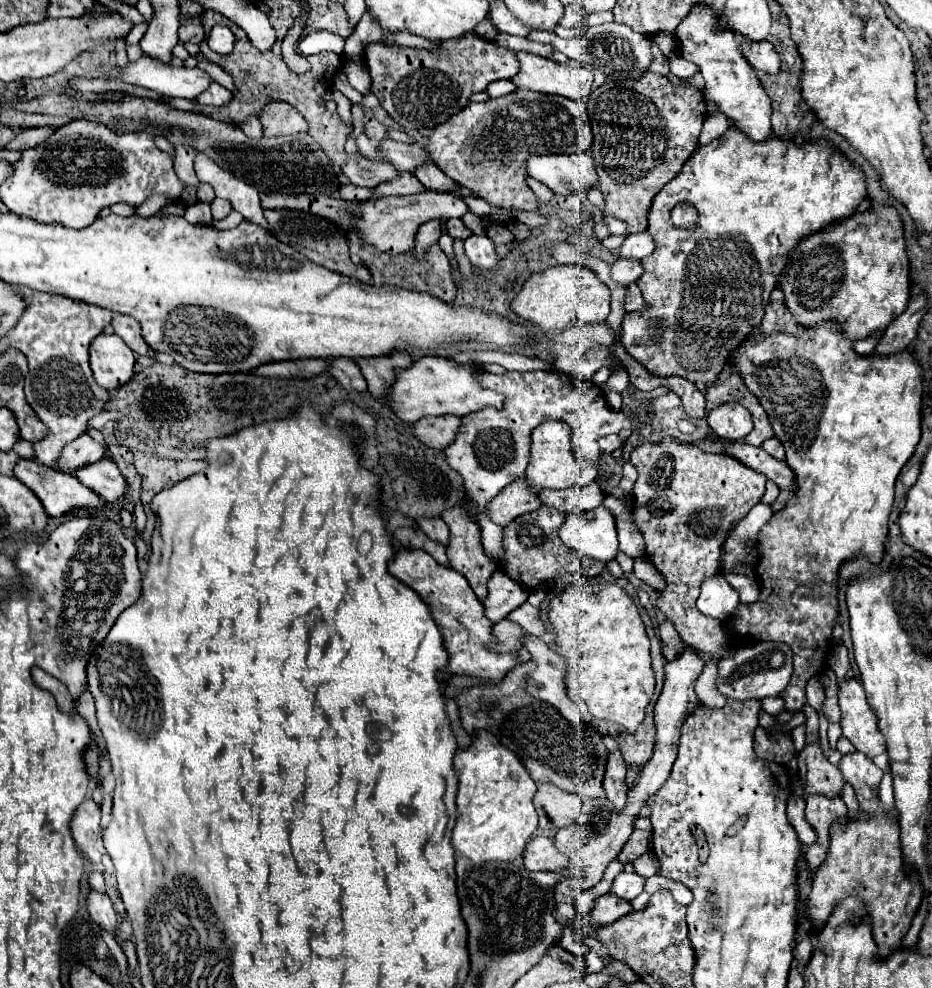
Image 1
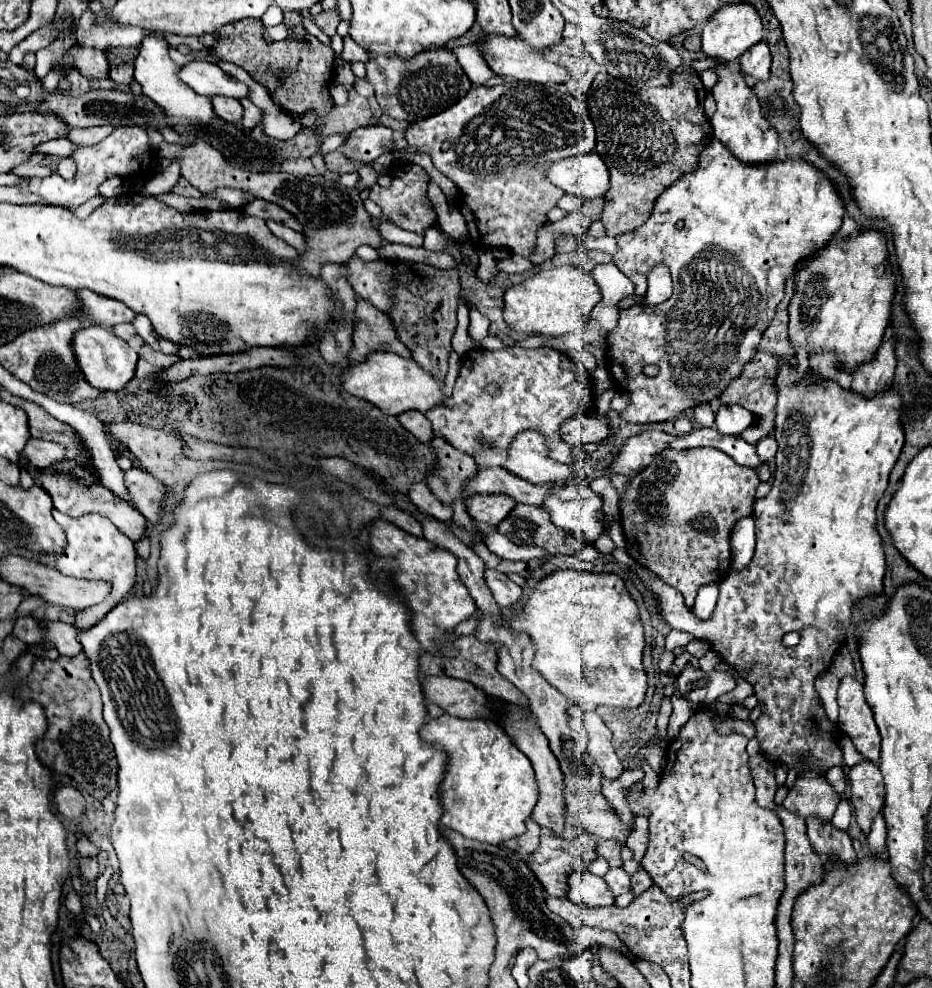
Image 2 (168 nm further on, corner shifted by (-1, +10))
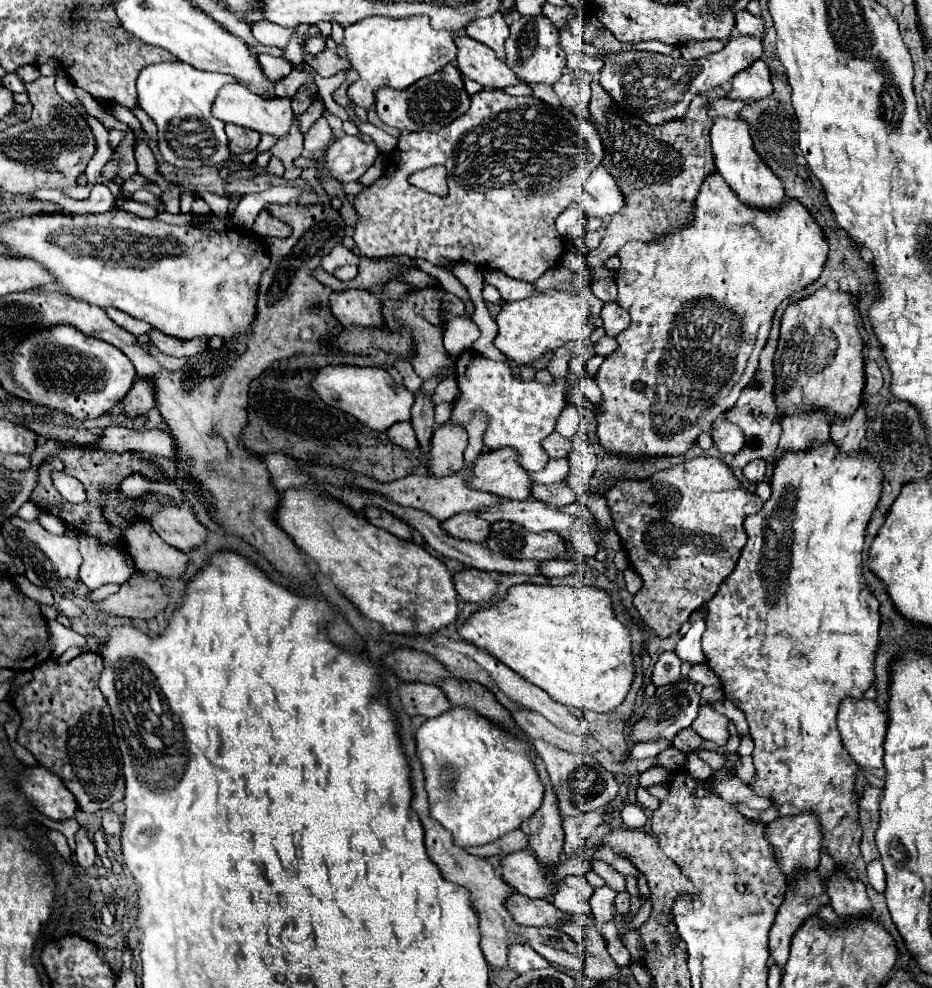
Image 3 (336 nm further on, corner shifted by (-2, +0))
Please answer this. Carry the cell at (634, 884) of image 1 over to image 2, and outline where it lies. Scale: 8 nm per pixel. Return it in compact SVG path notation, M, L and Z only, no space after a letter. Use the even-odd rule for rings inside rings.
M623 867L609 869L603 879L605 879L605 883L607 883L607 887L609 887L613 897L617 897L621 893L627 893L631 889L631 877L623 871Z

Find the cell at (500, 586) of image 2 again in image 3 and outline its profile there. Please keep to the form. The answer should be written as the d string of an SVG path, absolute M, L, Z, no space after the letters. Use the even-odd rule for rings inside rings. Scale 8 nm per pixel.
M464 569L460 573L454 573L454 585L458 595L464 601L472 601L472 603L488 603L494 599L496 595L496 587L498 583L486 573L486 571L478 571L478 569Z

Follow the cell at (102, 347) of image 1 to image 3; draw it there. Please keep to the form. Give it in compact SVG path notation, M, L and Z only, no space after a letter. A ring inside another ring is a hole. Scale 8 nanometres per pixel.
M58 325L56 329L34 333L26 341L22 341L22 345L14 349L12 375L18 381L20 391L26 393L26 399L48 405L52 409L60 409L80 421L108 413L126 397L136 381L136 369L132 361L120 353L120 349L112 347L110 343L86 337L70 325Z

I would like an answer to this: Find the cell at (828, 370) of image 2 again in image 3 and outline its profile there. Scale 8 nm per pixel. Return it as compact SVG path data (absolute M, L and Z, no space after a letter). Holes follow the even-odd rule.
M820 409L820 411L802 411L794 413L792 417L784 417L784 433L778 443L774 459L782 457L786 451L802 451L810 445L812 439L826 441L830 437L830 417Z

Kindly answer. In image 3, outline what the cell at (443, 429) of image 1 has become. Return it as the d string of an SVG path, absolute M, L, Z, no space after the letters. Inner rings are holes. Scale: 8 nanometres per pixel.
M394 423L386 433L388 433L390 441L400 445L402 449L406 449L406 451L418 449L418 439L416 439L416 433L410 423Z

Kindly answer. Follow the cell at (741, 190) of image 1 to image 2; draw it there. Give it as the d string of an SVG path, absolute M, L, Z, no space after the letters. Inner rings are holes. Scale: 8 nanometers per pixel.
M713 139L709 143L709 147L705 147L705 151L701 151L701 161L697 171L683 175L673 187L667 187L655 207L651 217L637 229L623 233L617 237L617 253L613 257L613 263L621 269L621 273L625 273L633 285L635 285L635 295L641 299L637 305L633 305L631 309L623 309L619 313L619 321L617 327L613 331L609 331L607 335L607 347L609 347L609 357L613 363L609 363L609 373L615 381L617 391L625 391L629 393L629 405L619 413L619 417L627 423L663 423L663 421L671 421L675 417L679 417L681 413L709 403L715 397L719 397L727 385L737 379L743 371L743 367L753 359L753 355L757 353L757 345L761 341L761 335L765 333L765 329L769 327L773 315L775 315L775 307L779 305L779 301L783 299L783 289L785 289L785 279L793 273L793 269L797 269L805 259L813 257L821 247L825 247L835 233L841 227L841 221L845 217L845 209L841 207L841 197L835 189L835 185L813 165L801 161L801 159L785 159L785 161L777 161L777 163L769 163L765 167L749 167L745 163L737 163L733 159L733 155L729 155L729 151L725 151L725 147L721 147L721 143L717 143L717 139ZM665 261L667 267L671 269L671 277L673 277L673 295L659 305L645 305L643 297L647 291L647 273L651 271L651 267L655 267L657 263ZM645 365L657 365L659 367L659 375L649 379L641 373L641 369Z

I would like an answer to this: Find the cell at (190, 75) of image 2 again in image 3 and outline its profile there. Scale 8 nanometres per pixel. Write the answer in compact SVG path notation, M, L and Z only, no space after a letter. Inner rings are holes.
M232 83L232 85L224 85L216 97L216 103L212 105L212 115L222 119L222 121L230 121L248 129L254 129L258 133L272 133L276 137L282 137L288 133L290 123L292 123L292 107L290 107L290 99L262 99L254 93L250 93L244 85Z

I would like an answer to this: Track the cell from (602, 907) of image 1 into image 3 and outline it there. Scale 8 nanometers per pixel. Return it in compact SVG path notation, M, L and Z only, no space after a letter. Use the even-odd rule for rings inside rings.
M570 875L558 885L558 891L554 893L552 903L560 911L566 911L572 915L590 915L590 897L592 897L592 887L588 879Z

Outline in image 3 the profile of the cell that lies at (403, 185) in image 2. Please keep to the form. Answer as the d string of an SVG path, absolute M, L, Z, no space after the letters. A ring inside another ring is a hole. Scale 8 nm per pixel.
M480 91L476 95L472 95L472 103L470 103L470 109L454 119L454 123L442 127L440 131L436 133L428 133L428 131L416 131L416 133L402 133L400 139L398 139L400 147L394 149L390 161L388 161L388 167L384 171L384 175L372 183L368 189L364 189L362 193L356 195L354 199L354 209L358 211L360 215L360 221L356 225L356 231L354 231L354 241L356 245L360 247L360 253L364 255L370 255L370 257L390 257L390 255L408 255L408 257L420 257L420 259L426 259L434 265L442 265L444 261L468 261L468 263L476 263L480 267L490 267L490 269L500 269L504 271L506 275L514 277L514 279L520 279L520 281L536 281L542 273L546 273L550 267L558 265L560 257L563 256L565 251L565 245L562 238L556 230L555 221L556 217L574 201L572 193L558 193L558 187L576 187L576 185L582 185L586 181L586 177L590 175L590 171L594 167L600 165L602 161L602 141L598 137L598 131L592 123L586 123L582 119L578 119L572 111L560 107L560 105L548 105L544 103L542 99L536 99L532 95L526 95L526 97L512 97L512 95L506 95L504 91ZM434 165L444 165L446 171L448 171L448 195L446 197L438 197L438 195L432 195L424 189L418 189L414 185L408 183L408 177L420 169L428 169L428 167L434 167Z

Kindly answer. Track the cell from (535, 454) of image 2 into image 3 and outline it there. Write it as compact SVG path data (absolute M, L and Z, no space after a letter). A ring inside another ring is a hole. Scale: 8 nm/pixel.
M500 449L482 453L476 459L470 485L506 499L528 499L532 497L534 483L528 471L516 461L514 449Z

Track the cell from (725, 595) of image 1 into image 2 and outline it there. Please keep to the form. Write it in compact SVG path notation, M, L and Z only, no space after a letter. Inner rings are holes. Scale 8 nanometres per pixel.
M711 583L709 587L701 587L701 591L697 593L697 599L695 599L695 605L691 607L691 613L705 621L711 617L715 603L717 603L717 583Z

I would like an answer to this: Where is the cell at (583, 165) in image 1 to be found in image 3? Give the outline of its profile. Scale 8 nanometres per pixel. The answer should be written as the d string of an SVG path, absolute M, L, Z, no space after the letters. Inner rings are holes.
M600 165L594 169L594 173L588 177L584 191L576 199L584 213L590 217L604 219L606 215L614 215L622 209L624 197L616 185L616 181L610 177L610 173Z

